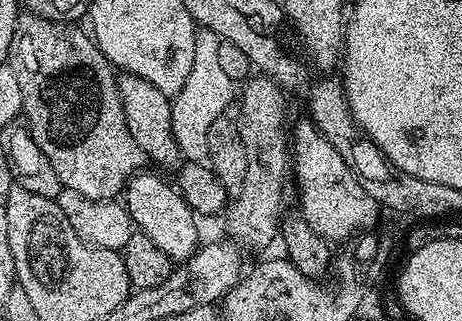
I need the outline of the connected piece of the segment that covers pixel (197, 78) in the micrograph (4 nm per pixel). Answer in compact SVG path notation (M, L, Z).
M201 29L194 37L194 61L192 70L188 73L188 82L184 82L184 90L176 94L170 101L172 110L172 134L176 138L181 159L186 162L202 162L210 155L210 131L218 119L227 111L226 107L233 105L236 100L236 81L228 78L224 65L220 63L220 46L223 40L212 30Z

